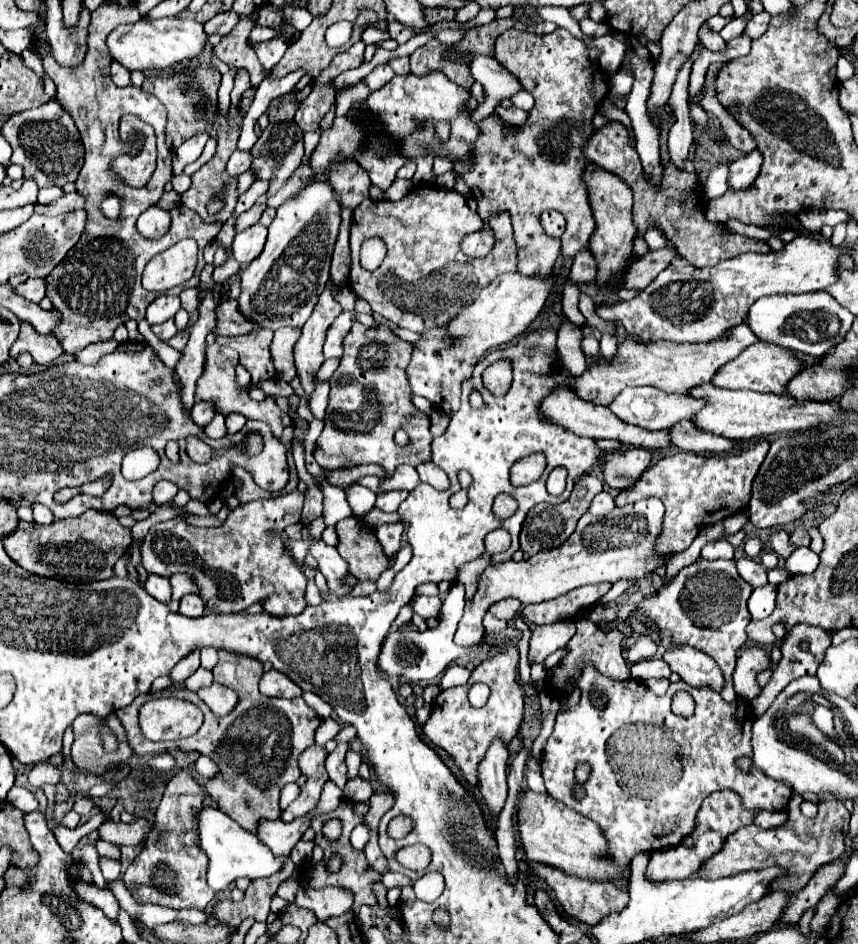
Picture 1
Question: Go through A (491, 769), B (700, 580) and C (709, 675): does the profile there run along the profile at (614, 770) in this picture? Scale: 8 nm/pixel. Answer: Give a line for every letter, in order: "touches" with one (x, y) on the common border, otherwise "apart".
A: apart
B: touches (725, 700)
C: touches (700, 687)

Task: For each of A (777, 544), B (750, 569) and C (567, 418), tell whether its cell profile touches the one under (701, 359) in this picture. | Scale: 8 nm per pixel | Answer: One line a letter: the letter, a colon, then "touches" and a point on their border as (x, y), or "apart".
A: apart
B: apart
C: touches (587, 400)

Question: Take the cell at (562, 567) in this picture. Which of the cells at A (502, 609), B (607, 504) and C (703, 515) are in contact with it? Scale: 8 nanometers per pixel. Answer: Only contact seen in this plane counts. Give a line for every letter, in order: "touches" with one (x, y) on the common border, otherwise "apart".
A: touches (505, 598)
B: touches (600, 516)
C: touches (662, 527)

